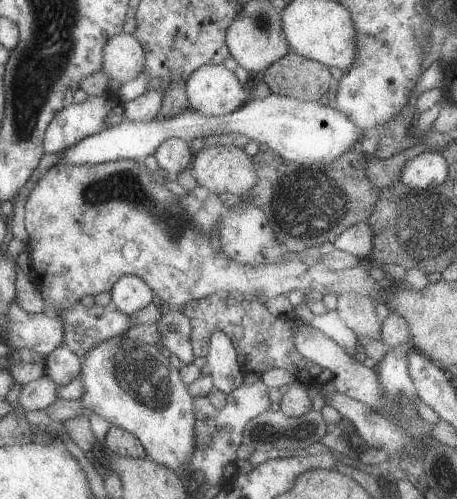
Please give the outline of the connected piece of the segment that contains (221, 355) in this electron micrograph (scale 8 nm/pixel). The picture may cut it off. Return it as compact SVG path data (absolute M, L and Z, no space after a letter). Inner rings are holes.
M219 330L213 331L208 343L206 362L212 387L227 395L242 384L244 376L235 360L235 349L229 337Z

